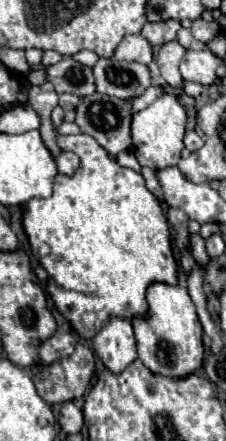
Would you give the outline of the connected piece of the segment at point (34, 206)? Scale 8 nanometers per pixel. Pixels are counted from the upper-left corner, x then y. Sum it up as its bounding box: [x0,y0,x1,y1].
[24,135,178,339]

